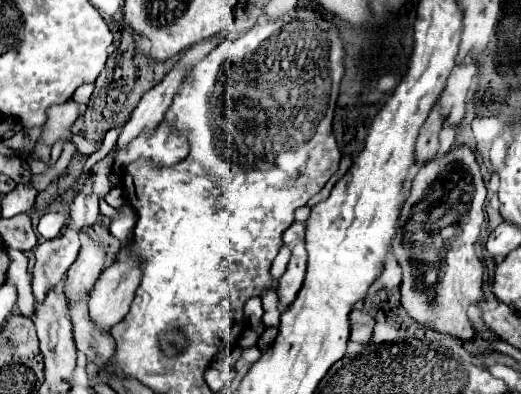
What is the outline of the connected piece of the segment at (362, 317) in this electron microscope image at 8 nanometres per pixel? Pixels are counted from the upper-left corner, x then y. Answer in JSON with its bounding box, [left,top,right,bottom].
[350,310,376,344]

